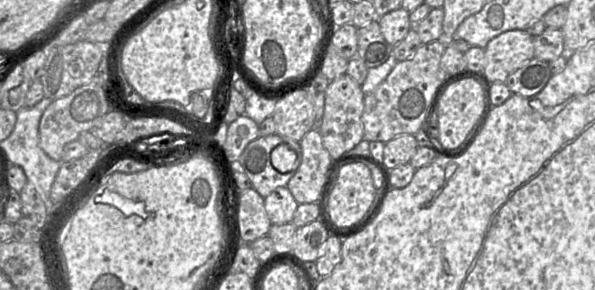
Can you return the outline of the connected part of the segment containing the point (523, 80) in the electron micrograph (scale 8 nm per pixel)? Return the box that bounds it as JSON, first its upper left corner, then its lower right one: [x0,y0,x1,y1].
[504,57,551,97]

